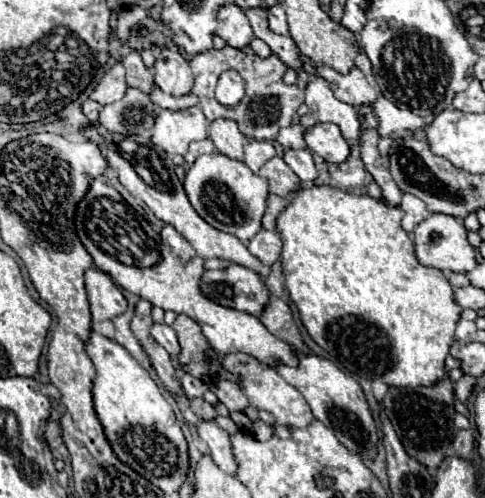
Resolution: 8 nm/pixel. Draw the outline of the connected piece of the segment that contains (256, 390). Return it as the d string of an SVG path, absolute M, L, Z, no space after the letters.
M228 354L224 356L224 366L226 370L242 376L242 390L248 396L250 404L258 410L270 412L276 424L282 424L286 428L306 428L314 420L314 414L308 402L304 400L304 396L294 386L290 386L276 370L262 366L258 360L250 358L248 354Z

